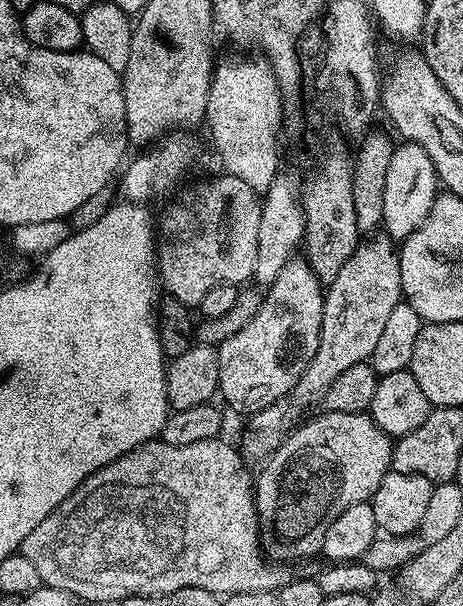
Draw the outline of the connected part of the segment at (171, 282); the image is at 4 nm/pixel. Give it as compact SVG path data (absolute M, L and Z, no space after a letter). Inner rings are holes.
M219 175L205 185L196 185L184 201L176 201L164 213L158 241L158 280L175 301L189 307L199 307L206 291L215 285L243 286L253 280L254 263L258 263L258 223L261 198L242 179Z

